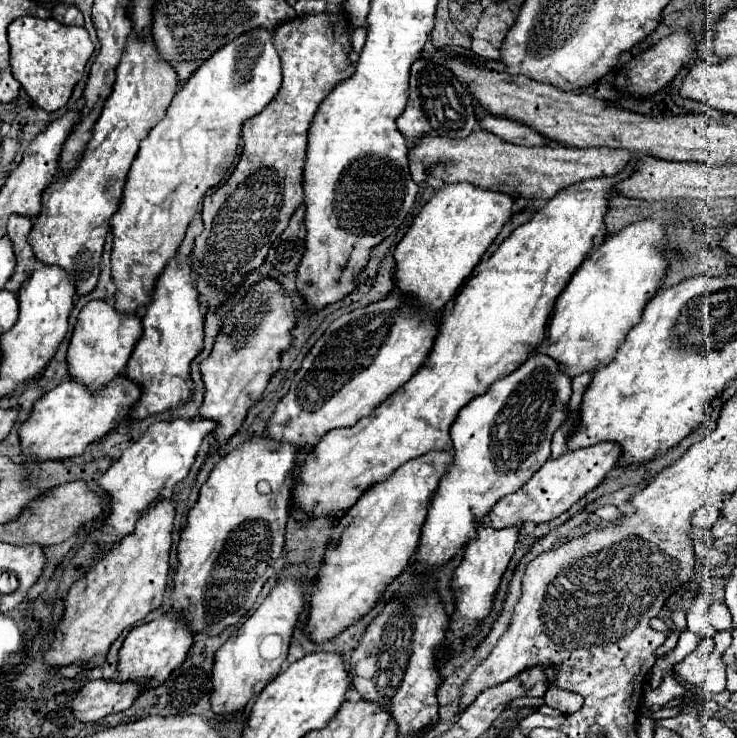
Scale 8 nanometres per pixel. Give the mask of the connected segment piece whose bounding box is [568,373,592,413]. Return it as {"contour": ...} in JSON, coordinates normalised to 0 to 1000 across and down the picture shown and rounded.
{"contour":[[[803,505],[784,508],[784,511],[779,511],[779,514],[776,514],[776,538],[773,538],[773,546],[771,546],[771,560],[784,557],[787,543],[790,543],[790,535],[792,535],[792,530],[795,530],[795,524],[798,524],[801,514],[803,514]]]}

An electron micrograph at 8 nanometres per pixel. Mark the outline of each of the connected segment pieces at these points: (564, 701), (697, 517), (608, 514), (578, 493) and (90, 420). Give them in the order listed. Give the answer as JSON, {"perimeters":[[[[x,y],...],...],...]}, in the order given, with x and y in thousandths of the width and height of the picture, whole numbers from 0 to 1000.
{"perimeters":[[[[749,928],[741,942],[738,942],[738,950],[744,958],[752,958],[763,966],[782,966],[787,958],[790,958],[790,944],[784,939],[776,939],[776,936],[768,936],[768,934],[760,934],[754,928]]],[[[955,684],[955,687],[950,687],[950,690],[944,690],[944,692],[939,695],[939,711],[953,714],[953,717],[963,717],[966,709],[969,709],[974,701],[977,701],[977,690],[974,690],[974,687],[961,687],[961,684]]],[[[820,684],[820,687],[814,687],[809,695],[824,707],[836,707],[843,701],[841,692],[839,692],[833,684]]],[[[811,600],[798,608],[771,611],[760,622],[749,622],[738,627],[738,633],[733,633],[733,638],[727,638],[727,644],[711,660],[706,660],[706,665],[687,671],[684,676],[678,676],[678,682],[673,682],[673,687],[668,687],[668,692],[662,695],[665,714],[670,717],[684,717],[695,711],[706,714],[714,706],[722,706],[730,711],[730,709],[754,703],[757,698],[771,692],[776,682],[782,682],[798,665],[803,665],[822,646],[822,641],[833,636],[839,622],[841,622],[839,603]]],[[[160,508],[144,522],[138,530],[119,533],[119,527],[100,514],[90,511],[87,519],[73,524],[71,530],[60,533],[43,551],[38,568],[27,576],[27,606],[35,625],[54,627],[54,625],[87,625],[95,619],[111,617],[111,611],[138,595],[155,576],[160,576],[174,554],[187,543],[190,524],[176,514]]]]}

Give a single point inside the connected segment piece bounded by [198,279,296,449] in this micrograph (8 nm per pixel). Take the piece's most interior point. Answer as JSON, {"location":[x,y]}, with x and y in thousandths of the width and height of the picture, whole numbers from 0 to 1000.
{"location":[335,478]}

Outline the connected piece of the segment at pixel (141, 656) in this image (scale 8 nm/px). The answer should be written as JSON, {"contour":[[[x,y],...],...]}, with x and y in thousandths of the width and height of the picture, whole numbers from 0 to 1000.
{"contour":[[[228,831],[212,841],[182,850],[171,860],[166,879],[160,885],[160,917],[157,920],[160,923],[179,920],[193,928],[220,928],[231,917],[231,912],[250,898],[261,869],[263,869],[263,860],[255,855],[252,844],[239,831]]]}

